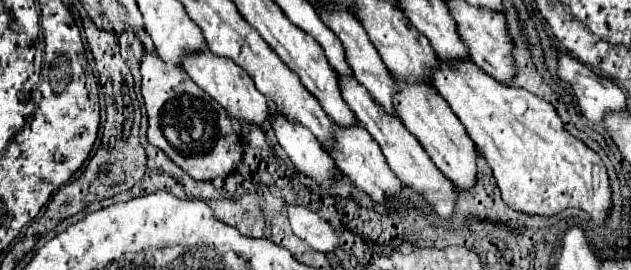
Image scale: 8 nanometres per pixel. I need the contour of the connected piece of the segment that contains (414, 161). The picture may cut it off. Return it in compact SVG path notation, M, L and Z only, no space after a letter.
M339 74L337 80L339 80L339 90L341 90L343 100L353 110L357 120L365 126L365 130L369 130L369 134L377 140L389 168L397 174L397 178L401 182L405 182L407 186L425 194L425 198L435 206L435 212L439 214L439 218L449 220L451 214L455 212L455 200L457 200L455 190L453 190L453 182L449 182L441 174L441 170L437 170L437 166L433 166L431 158L425 154L425 150L421 150L421 144L417 142L417 138L413 138L413 134L409 134L405 130L405 126L401 126L399 118L395 118L393 114L387 114L381 108L381 104L365 90L365 86L361 86L353 76L341 76Z

